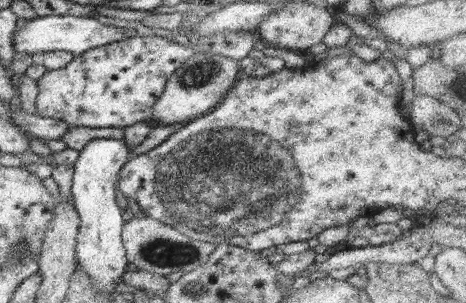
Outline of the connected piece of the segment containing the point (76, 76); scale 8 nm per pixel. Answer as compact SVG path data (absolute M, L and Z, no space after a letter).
M223 30L208 36L193 38L190 46L185 47L157 35L128 37L84 52L75 57L64 68L46 71L37 80L39 93L36 99L37 114L42 117L61 120L70 127L110 127L124 128L139 122L151 122L154 103L162 96L168 77L185 61L196 53L204 52L224 56L240 62L248 57L250 50L259 40L258 32L246 30Z

